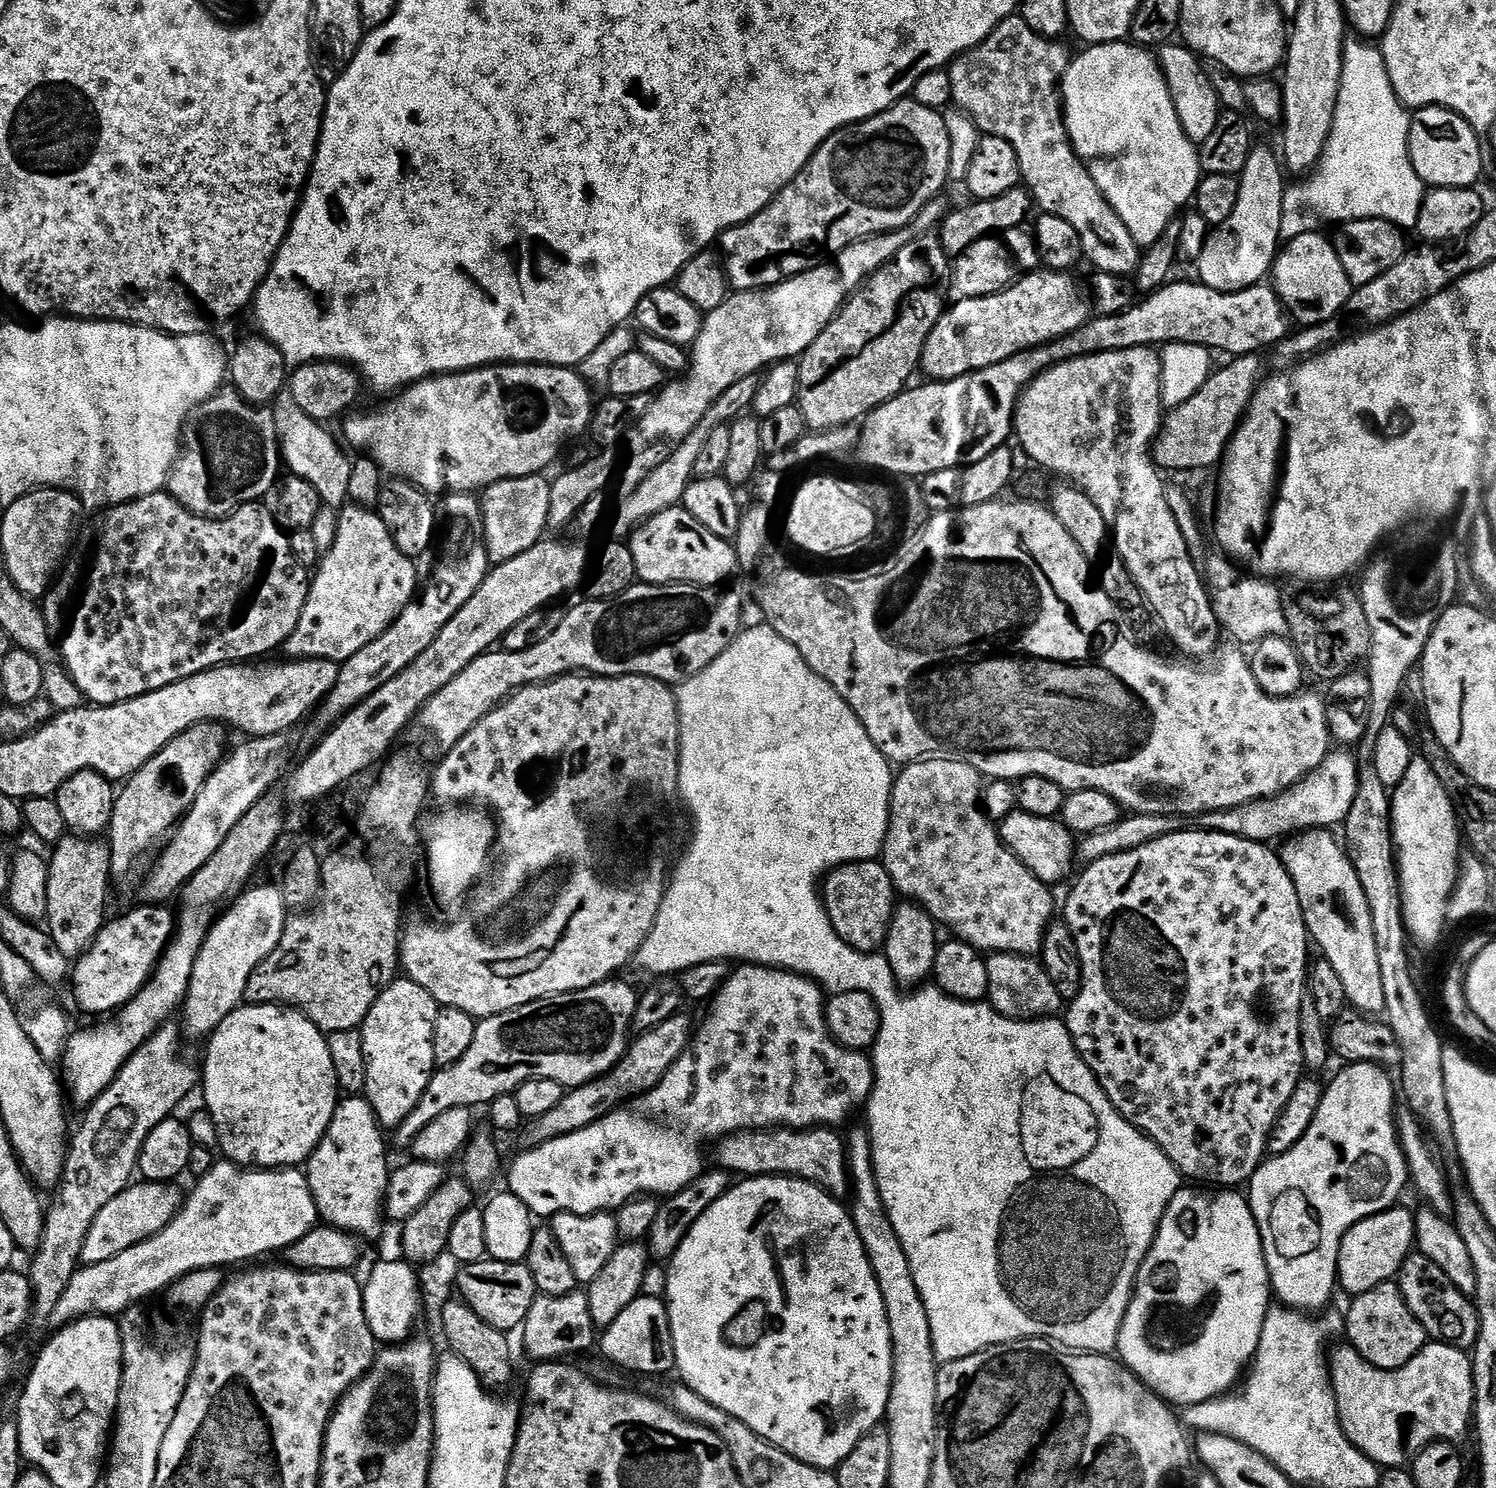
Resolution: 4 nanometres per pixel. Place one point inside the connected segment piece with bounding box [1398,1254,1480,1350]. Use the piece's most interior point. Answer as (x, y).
(1449, 1317)

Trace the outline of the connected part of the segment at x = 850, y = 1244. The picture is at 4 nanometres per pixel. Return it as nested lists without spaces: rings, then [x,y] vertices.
[[[754,1176],[733,1183],[728,1193],[718,1198],[718,1202],[714,1202],[714,1206],[710,1206],[710,1210],[706,1210],[698,1222],[694,1222],[690,1234],[682,1238],[682,1246],[678,1246],[672,1259],[667,1261],[668,1281],[663,1294],[668,1306],[670,1334],[674,1338],[676,1355],[675,1371],[680,1372],[679,1379],[690,1390],[694,1390],[694,1394],[718,1406],[718,1410],[738,1418],[738,1422],[746,1422],[746,1426],[750,1426],[750,1430],[754,1430],[754,1434],[761,1436],[768,1444],[781,1448],[786,1454],[810,1466],[829,1470],[839,1468],[867,1432],[881,1427],[888,1415],[896,1361],[892,1353],[890,1322],[886,1318],[882,1290],[878,1290],[878,1278],[874,1278],[870,1258],[866,1258],[866,1250],[862,1246],[862,1238],[858,1238],[851,1211],[840,1204],[843,1203],[837,1197],[831,1196],[817,1184],[793,1180],[790,1176]]]

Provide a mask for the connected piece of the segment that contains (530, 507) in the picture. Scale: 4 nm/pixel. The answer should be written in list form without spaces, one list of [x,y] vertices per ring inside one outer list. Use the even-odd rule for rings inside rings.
[[[543,475],[510,478],[494,482],[483,489],[479,497],[484,523],[484,541],[489,561],[493,565],[505,564],[518,554],[526,554],[536,544],[545,539],[549,531],[551,483]]]

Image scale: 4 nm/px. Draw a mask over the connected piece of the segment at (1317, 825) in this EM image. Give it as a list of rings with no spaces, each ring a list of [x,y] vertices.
[[[1355,755],[1335,756],[1325,760],[1318,771],[1310,773],[1301,783],[1281,792],[1279,796],[1256,800],[1253,804],[1231,808],[1226,812],[1209,812],[1203,817],[1203,827],[1268,844],[1279,836],[1288,838],[1309,830],[1332,830],[1335,824],[1343,825],[1354,806],[1354,800],[1358,798],[1361,767]]]

